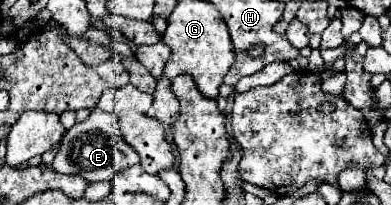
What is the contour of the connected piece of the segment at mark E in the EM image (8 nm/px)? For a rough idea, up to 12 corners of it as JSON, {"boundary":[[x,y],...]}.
{"boundary":[[94,108],[66,130],[52,168],[112,180],[140,158]]}

